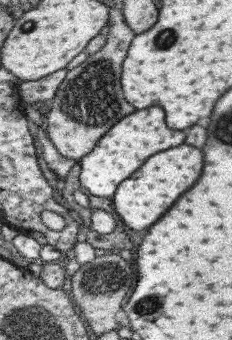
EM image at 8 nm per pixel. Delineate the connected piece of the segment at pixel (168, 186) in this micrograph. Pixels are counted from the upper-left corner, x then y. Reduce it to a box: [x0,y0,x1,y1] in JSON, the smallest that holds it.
[111,146,204,230]

